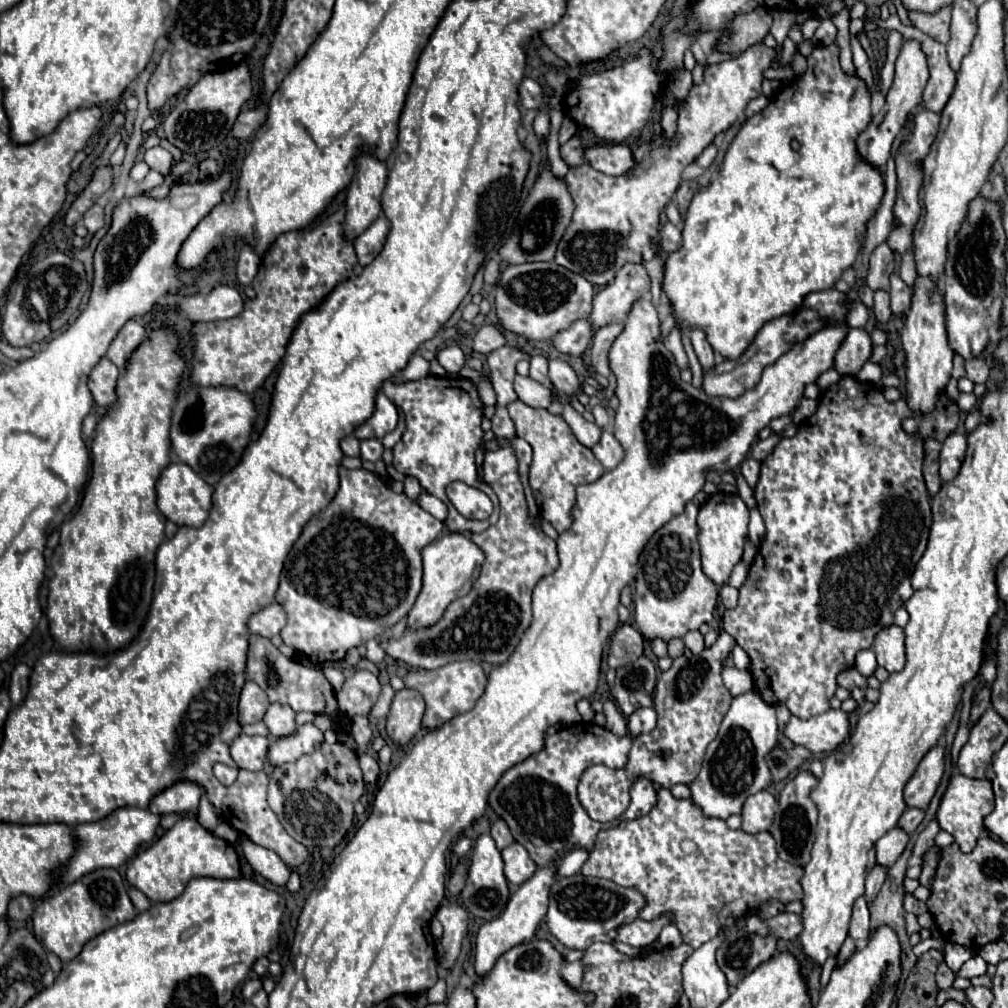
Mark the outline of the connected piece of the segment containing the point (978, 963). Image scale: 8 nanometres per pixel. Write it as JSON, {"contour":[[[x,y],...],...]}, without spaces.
{"contour":[[[975,954],[975,956],[971,956],[963,966],[961,966],[961,970],[957,972],[957,976],[961,976],[961,978],[973,978],[973,976],[981,976],[981,974],[985,974],[987,972],[987,962],[979,956],[979,954]]]}

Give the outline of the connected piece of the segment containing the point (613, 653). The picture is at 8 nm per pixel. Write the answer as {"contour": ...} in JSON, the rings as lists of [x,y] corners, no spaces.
{"contour":[[[621,624],[617,632],[611,636],[611,644],[607,652],[609,668],[615,670],[623,664],[635,662],[639,656],[643,656],[643,648],[645,648],[643,634],[631,624]]]}

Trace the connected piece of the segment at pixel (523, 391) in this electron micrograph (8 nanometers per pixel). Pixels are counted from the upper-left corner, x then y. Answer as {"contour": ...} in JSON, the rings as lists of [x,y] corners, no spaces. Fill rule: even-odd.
{"contour":[[[515,376],[515,392],[519,400],[533,408],[547,408],[551,404],[551,390],[547,390],[543,384],[535,382],[533,378]]]}

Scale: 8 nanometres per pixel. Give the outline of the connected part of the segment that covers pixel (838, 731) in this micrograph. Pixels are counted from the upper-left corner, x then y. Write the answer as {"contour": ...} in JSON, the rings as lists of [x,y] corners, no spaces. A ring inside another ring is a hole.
{"contour":[[[829,708],[823,714],[801,720],[791,716],[783,728],[783,734],[799,746],[809,748],[813,754],[835,750],[849,734],[849,720],[843,710]]]}

